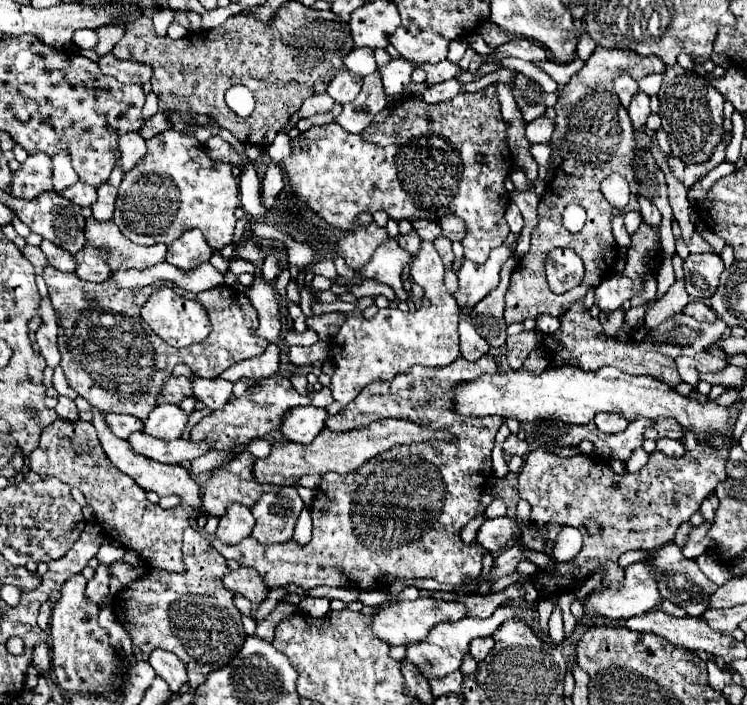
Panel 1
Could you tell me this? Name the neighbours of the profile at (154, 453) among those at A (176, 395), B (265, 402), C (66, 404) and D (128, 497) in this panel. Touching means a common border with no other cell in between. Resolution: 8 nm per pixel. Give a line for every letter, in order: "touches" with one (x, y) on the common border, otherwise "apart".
A: apart
B: touches (202, 440)
C: apart
D: apart

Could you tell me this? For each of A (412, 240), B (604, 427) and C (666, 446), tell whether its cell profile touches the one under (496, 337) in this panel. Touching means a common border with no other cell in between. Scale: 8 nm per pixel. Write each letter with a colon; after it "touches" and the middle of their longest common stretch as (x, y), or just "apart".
A: apart
B: apart
C: apart

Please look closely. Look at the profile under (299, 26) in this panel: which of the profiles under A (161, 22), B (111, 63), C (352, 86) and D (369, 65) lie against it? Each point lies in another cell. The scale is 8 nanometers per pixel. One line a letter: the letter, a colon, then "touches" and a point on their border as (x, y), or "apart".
A: touches (154, 29)
B: touches (136, 61)
C: touches (328, 82)
D: touches (345, 55)

